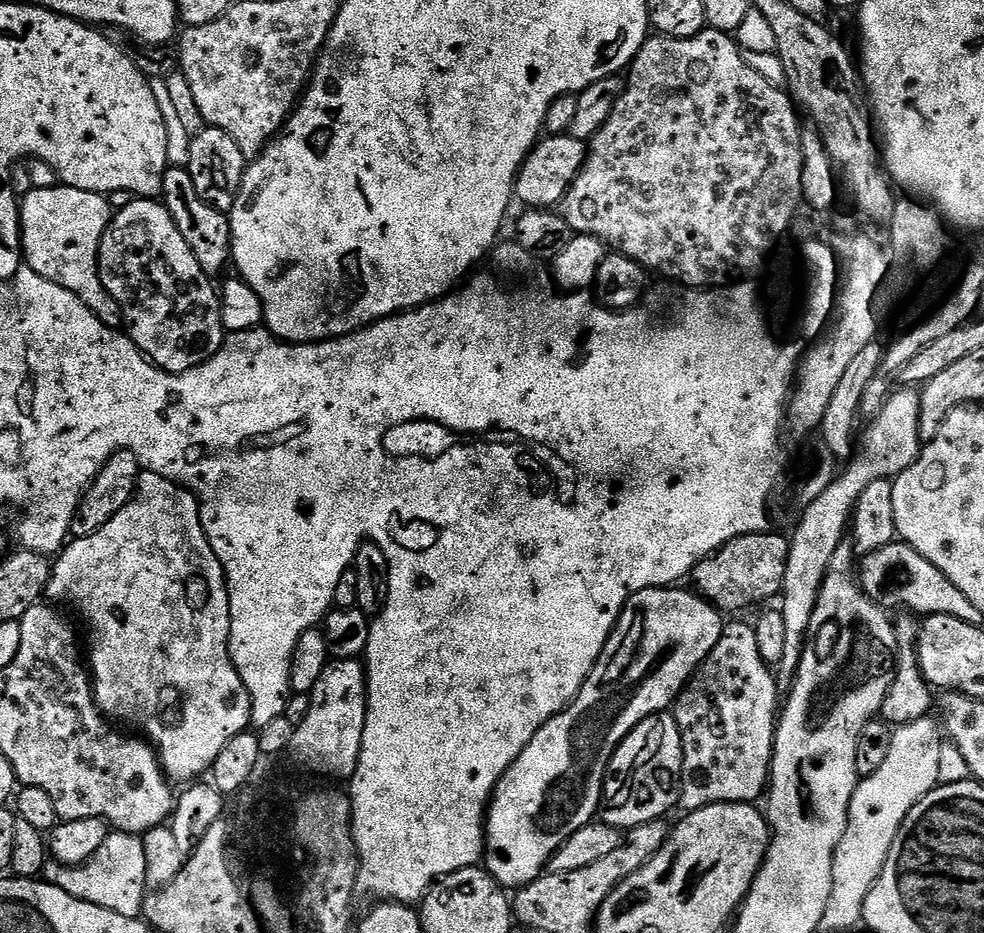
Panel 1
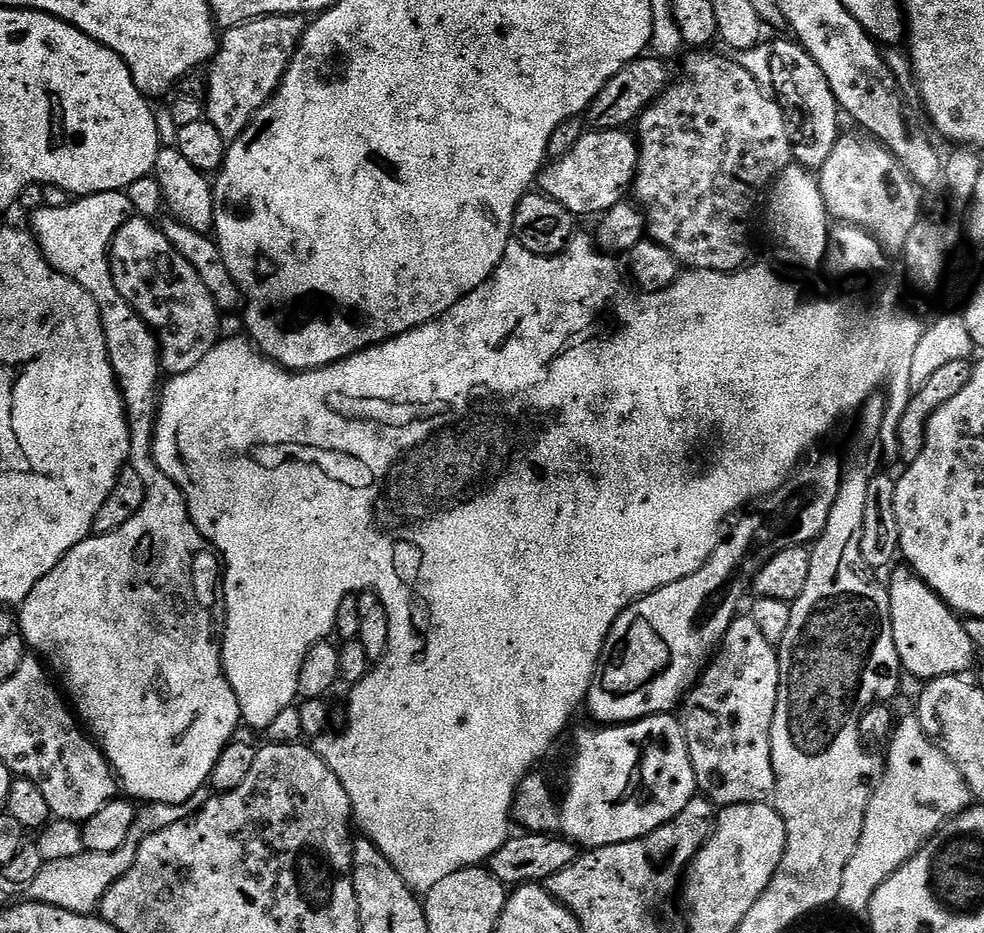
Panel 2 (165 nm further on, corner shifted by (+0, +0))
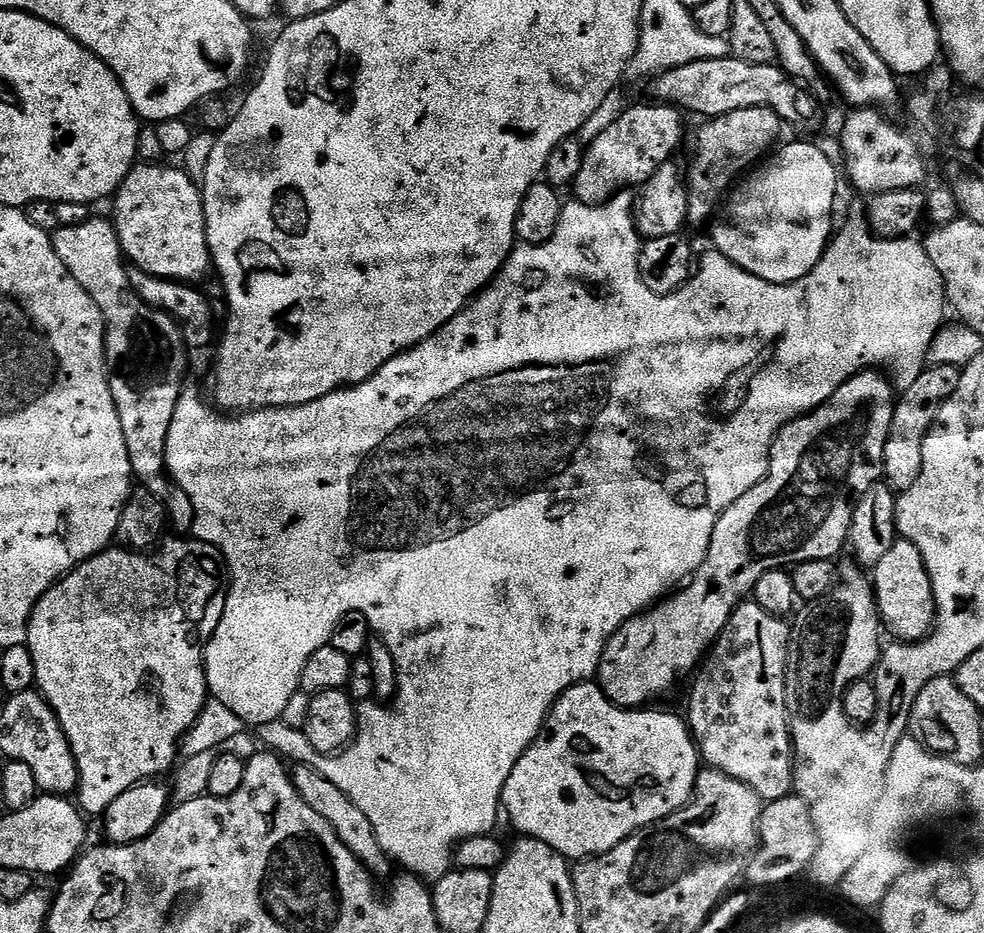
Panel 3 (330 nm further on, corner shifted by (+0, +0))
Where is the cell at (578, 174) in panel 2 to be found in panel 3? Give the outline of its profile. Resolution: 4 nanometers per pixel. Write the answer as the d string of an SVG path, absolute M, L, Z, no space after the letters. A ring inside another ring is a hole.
M663 102L647 103L625 107L620 117L585 147L582 170L578 170L574 185L575 199L579 203L599 206L611 200L617 192L643 186L654 170L675 157L672 155L684 140L685 117L681 109Z

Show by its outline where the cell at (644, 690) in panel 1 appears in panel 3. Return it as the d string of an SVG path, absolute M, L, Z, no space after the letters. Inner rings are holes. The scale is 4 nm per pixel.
M865 370L860 372L857 376L852 376L845 384L838 386L838 390L834 390L834 394L826 403L818 405L814 411L806 413L805 416L799 416L798 419L792 420L785 428L782 428L779 434L776 435L776 441L772 443L772 462L768 466L768 477L762 482L758 482L758 486L754 486L754 490L746 490L746 494L742 494L742 498L738 498L738 502L734 502L734 506L727 508L718 518L718 522L714 526L710 550L706 554L702 566L691 577L690 583L687 585L689 588L686 589L685 592L677 591L675 593L677 596L674 597L669 604L661 603L651 610L641 612L640 615L634 617L634 619L627 620L623 626L609 638L606 650L600 659L598 683L600 689L604 691L617 706L620 708L635 708L637 710L643 709L645 706L651 705L648 704L651 700L658 699L663 692L668 692L675 686L676 675L684 676L692 667L695 669L697 665L707 657L712 645L715 644L716 639L722 634L722 630L730 622L730 618L734 614L736 607L745 603L745 601L755 593L756 583L758 582L758 578L762 578L762 574L766 574L773 570L784 570L789 566L805 564L811 560L835 561L837 559L836 555L838 555L843 548L845 551L846 545L850 540L852 519L854 518L856 503L862 498L862 494L866 494L866 490L870 490L875 484L881 483L884 475L886 438L890 434L890 422L894 418L898 392L894 387L893 381L889 379L887 375L884 377L882 373L883 371L880 370Z

